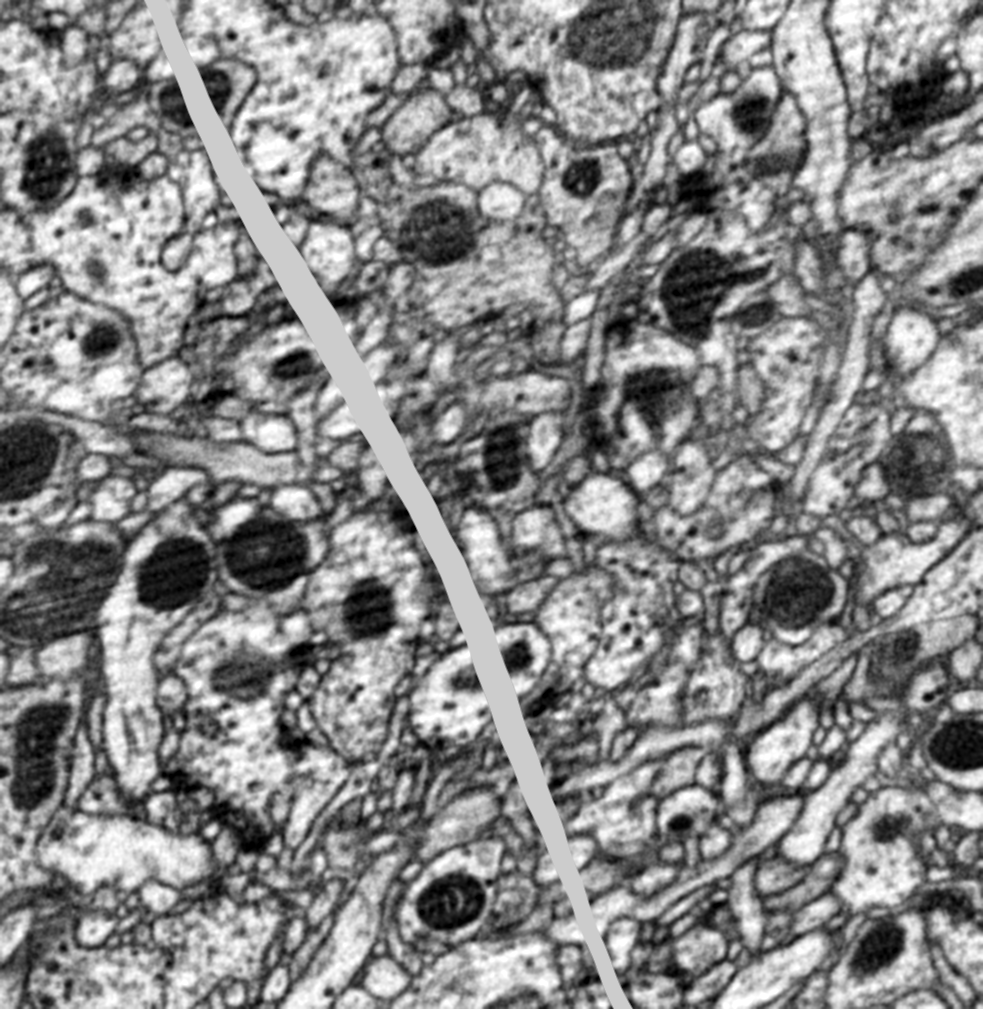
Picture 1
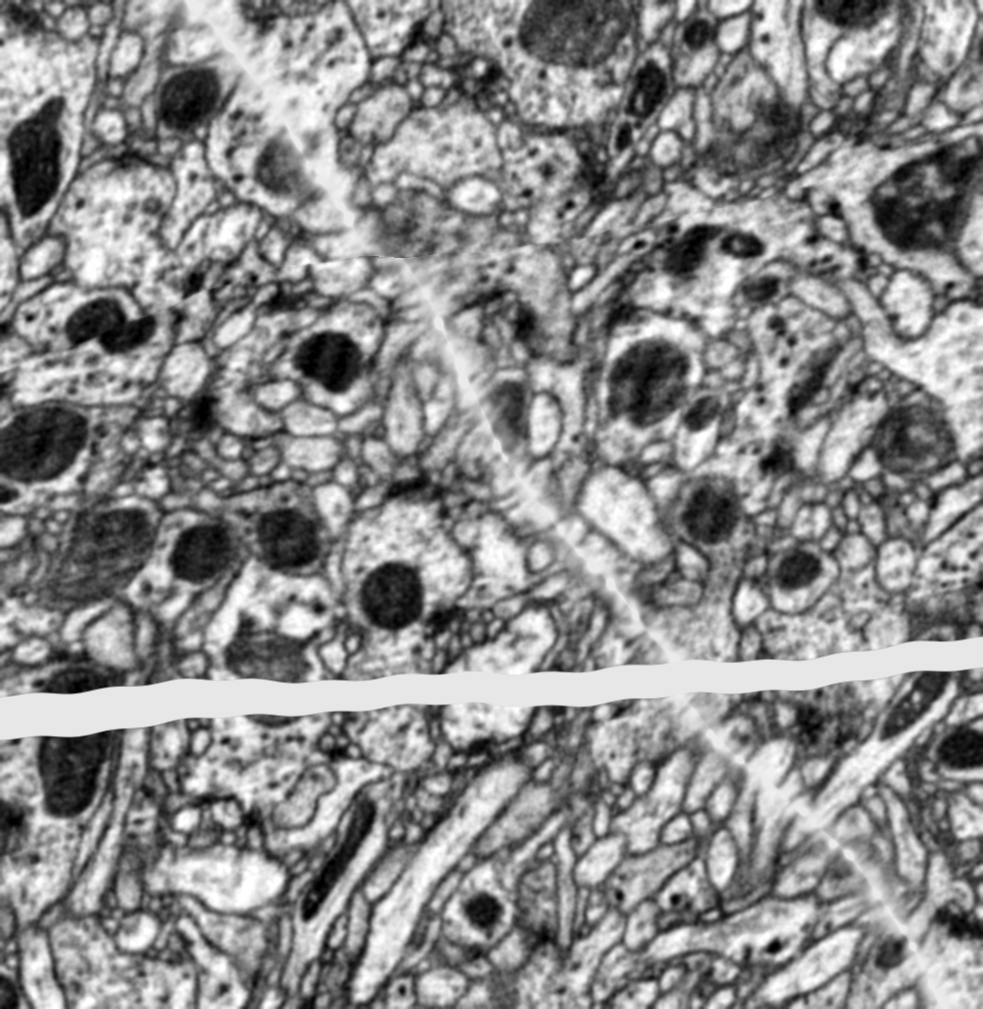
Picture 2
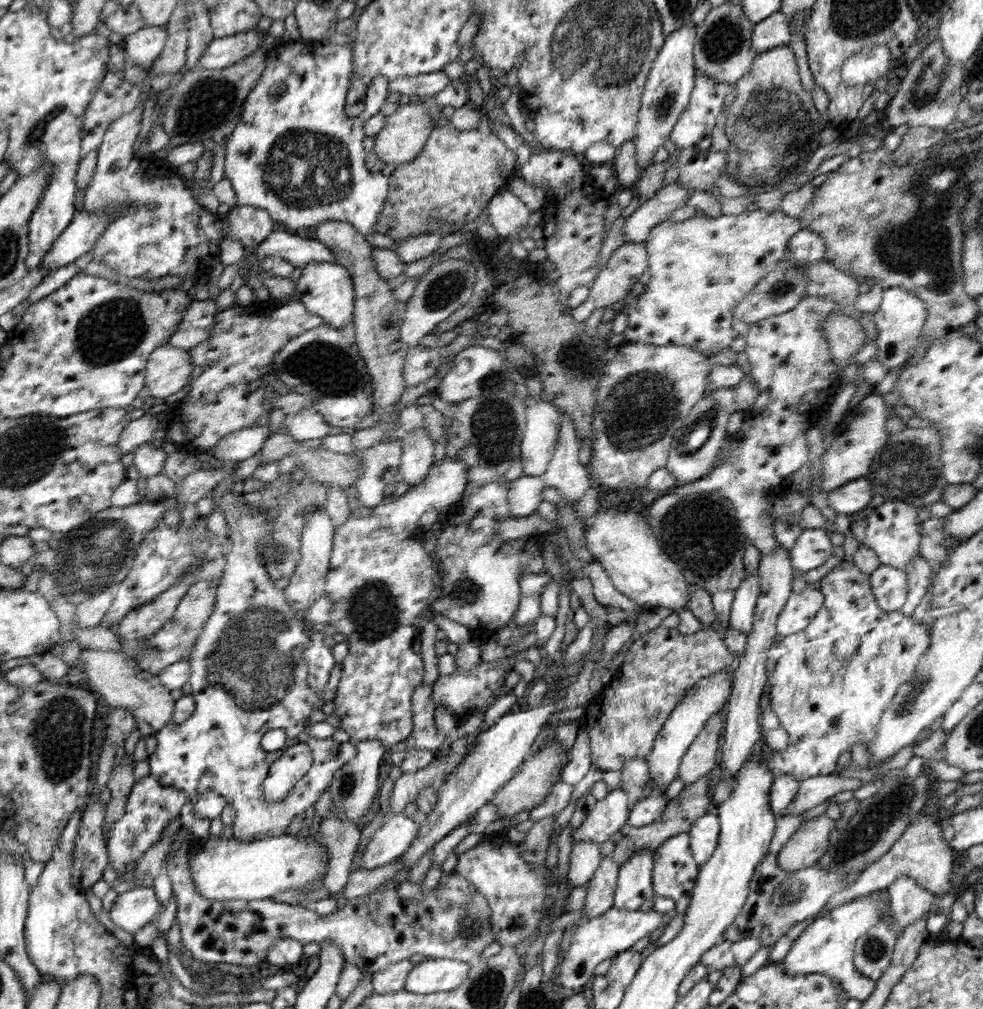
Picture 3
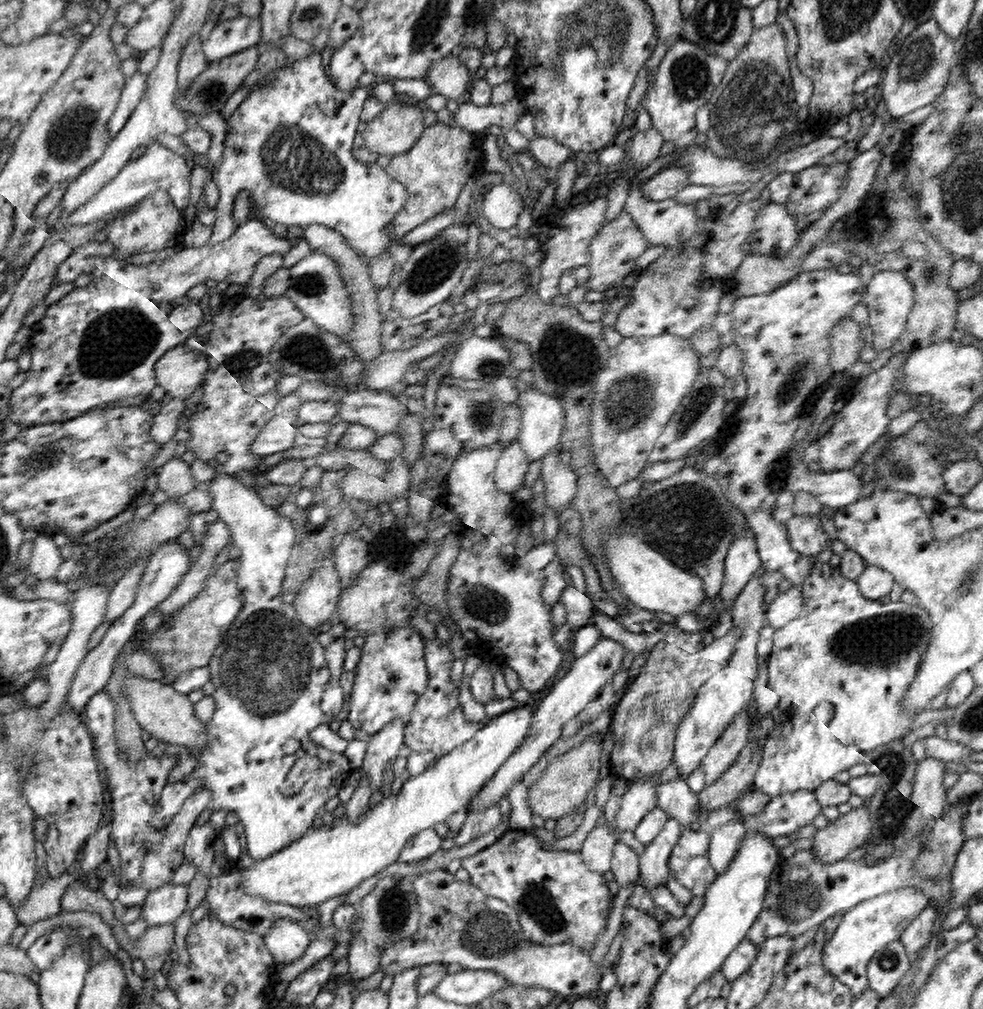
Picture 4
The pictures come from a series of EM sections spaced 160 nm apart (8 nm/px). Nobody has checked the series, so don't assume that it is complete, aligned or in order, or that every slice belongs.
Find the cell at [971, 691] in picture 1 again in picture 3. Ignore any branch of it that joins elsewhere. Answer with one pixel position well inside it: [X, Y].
[977, 692]

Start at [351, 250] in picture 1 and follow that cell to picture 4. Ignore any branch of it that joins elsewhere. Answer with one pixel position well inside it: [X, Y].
[316, 287]

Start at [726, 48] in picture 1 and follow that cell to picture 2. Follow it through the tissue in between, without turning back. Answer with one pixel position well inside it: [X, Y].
[733, 34]

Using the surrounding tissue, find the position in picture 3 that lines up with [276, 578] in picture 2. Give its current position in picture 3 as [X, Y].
[260, 591]

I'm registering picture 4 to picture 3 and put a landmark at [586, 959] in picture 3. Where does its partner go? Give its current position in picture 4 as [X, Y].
[599, 967]

